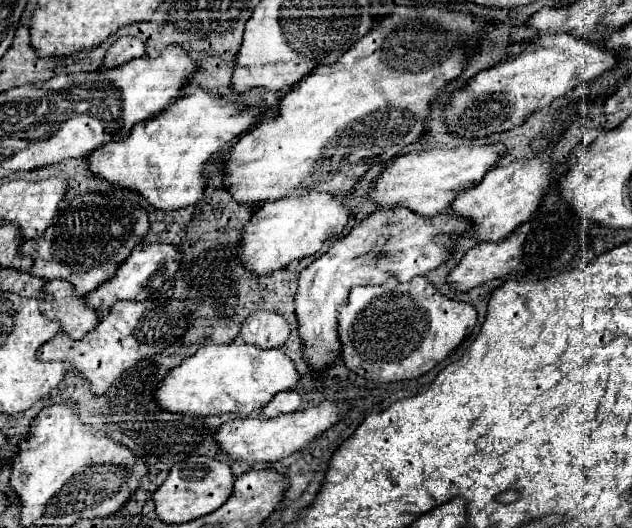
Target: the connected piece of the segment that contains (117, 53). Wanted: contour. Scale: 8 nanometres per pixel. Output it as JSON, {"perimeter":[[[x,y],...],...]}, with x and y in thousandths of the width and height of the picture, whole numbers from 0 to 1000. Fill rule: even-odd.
{"perimeter":[[[191,70],[185,74],[169,104],[166,104],[166,127],[169,131],[179,131],[179,127],[191,127],[198,123],[204,112],[217,112],[217,108],[226,108],[229,104],[229,85],[223,74],[214,74],[214,70]]]}

